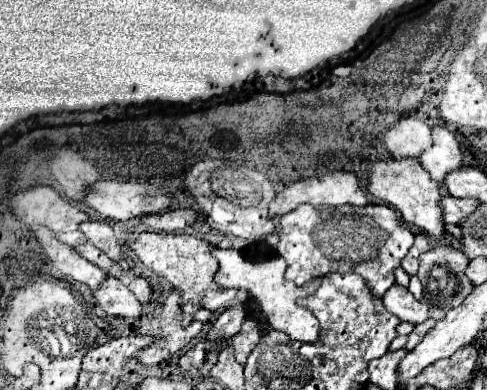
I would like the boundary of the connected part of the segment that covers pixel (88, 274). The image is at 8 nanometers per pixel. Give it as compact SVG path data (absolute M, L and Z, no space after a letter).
M32 226L32 230L34 230L36 238L42 242L44 250L48 252L48 258L56 264L56 268L62 274L66 274L66 276L70 276L70 278L90 286L92 290L100 288L100 284L108 278L108 274L102 268L98 268L96 264L92 264L84 256L80 256L76 252L76 248L60 242L52 234L50 228L46 228L46 226Z

